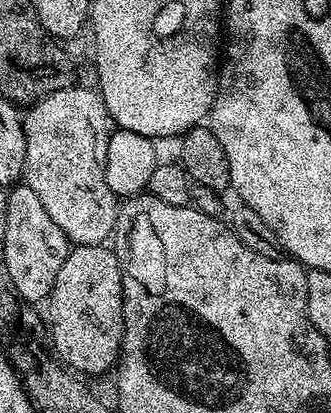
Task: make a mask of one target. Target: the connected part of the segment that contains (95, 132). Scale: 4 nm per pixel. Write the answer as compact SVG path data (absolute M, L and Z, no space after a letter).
M76 84L40 98L30 109L23 118L25 185L33 188L33 193L41 199L45 212L49 212L49 216L57 224L57 228L65 232L69 242L75 246L97 246L106 243L106 238L116 229L119 206L109 184L105 184L105 152L109 148L113 123L103 98L94 89L86 90L82 84Z

